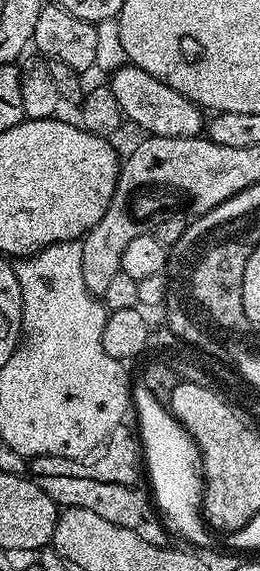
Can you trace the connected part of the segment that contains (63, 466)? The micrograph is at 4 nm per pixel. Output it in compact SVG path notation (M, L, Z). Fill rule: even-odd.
M128 425L114 428L99 454L87 461L35 456L27 464L26 474L34 481L34 485L38 485L38 489L42 489L42 493L46 493L46 497L53 499L61 508L90 509L90 513L98 513L98 517L103 517L105 521L114 521L114 525L122 525L122 529L138 533L142 541L166 547L170 543L170 531L154 502L141 441L137 432L131 429Z

